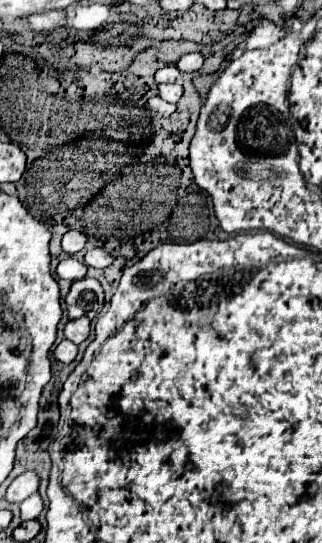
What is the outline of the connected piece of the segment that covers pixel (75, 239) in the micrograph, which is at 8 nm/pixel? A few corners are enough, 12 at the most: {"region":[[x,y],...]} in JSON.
{"region":[[68,231],[62,249],[70,255],[84,249],[86,235]]}

